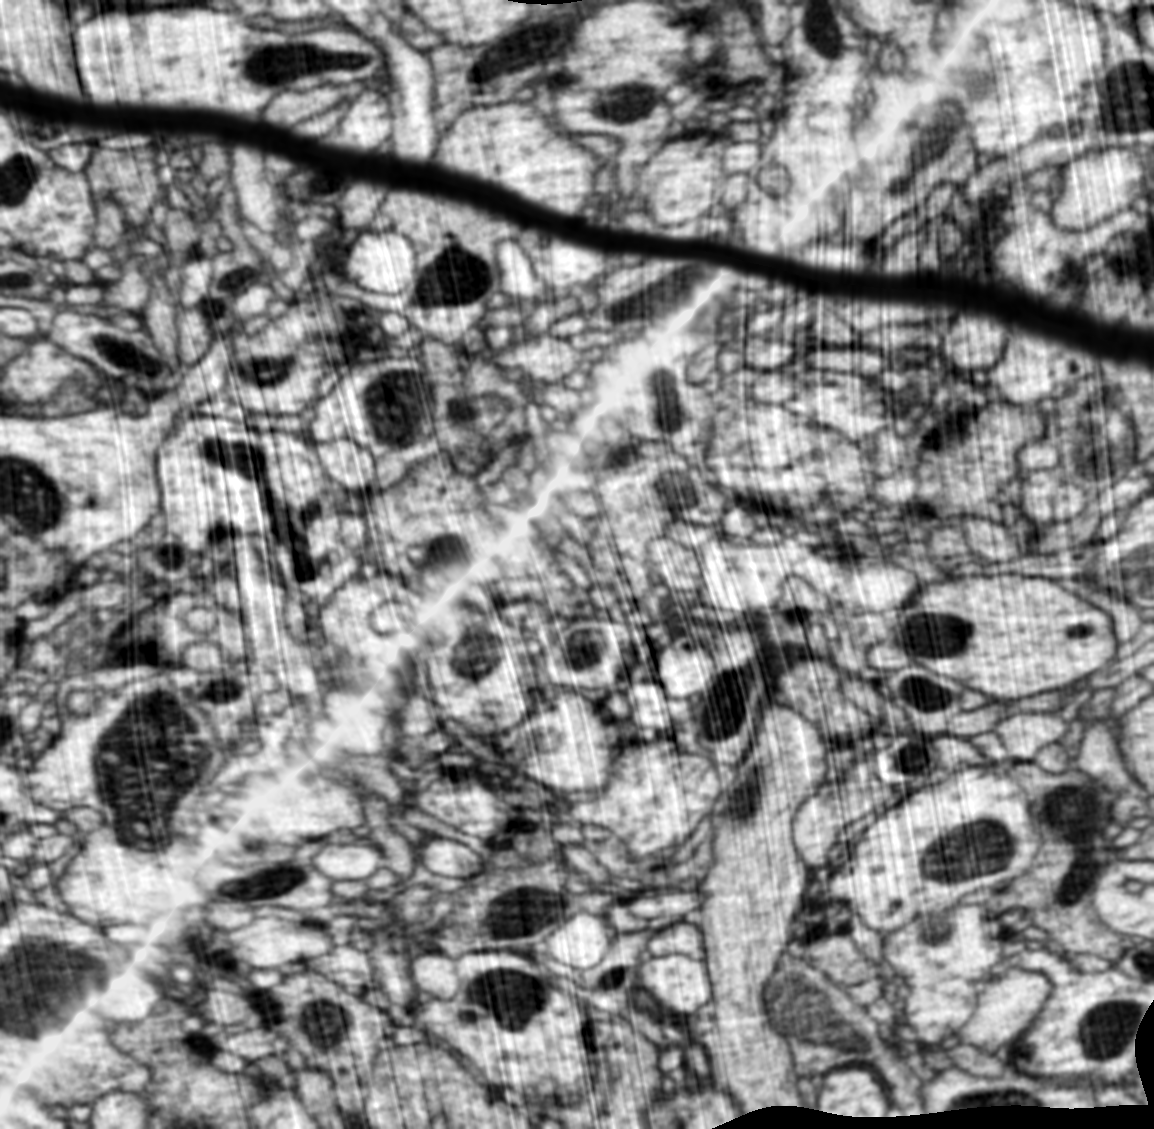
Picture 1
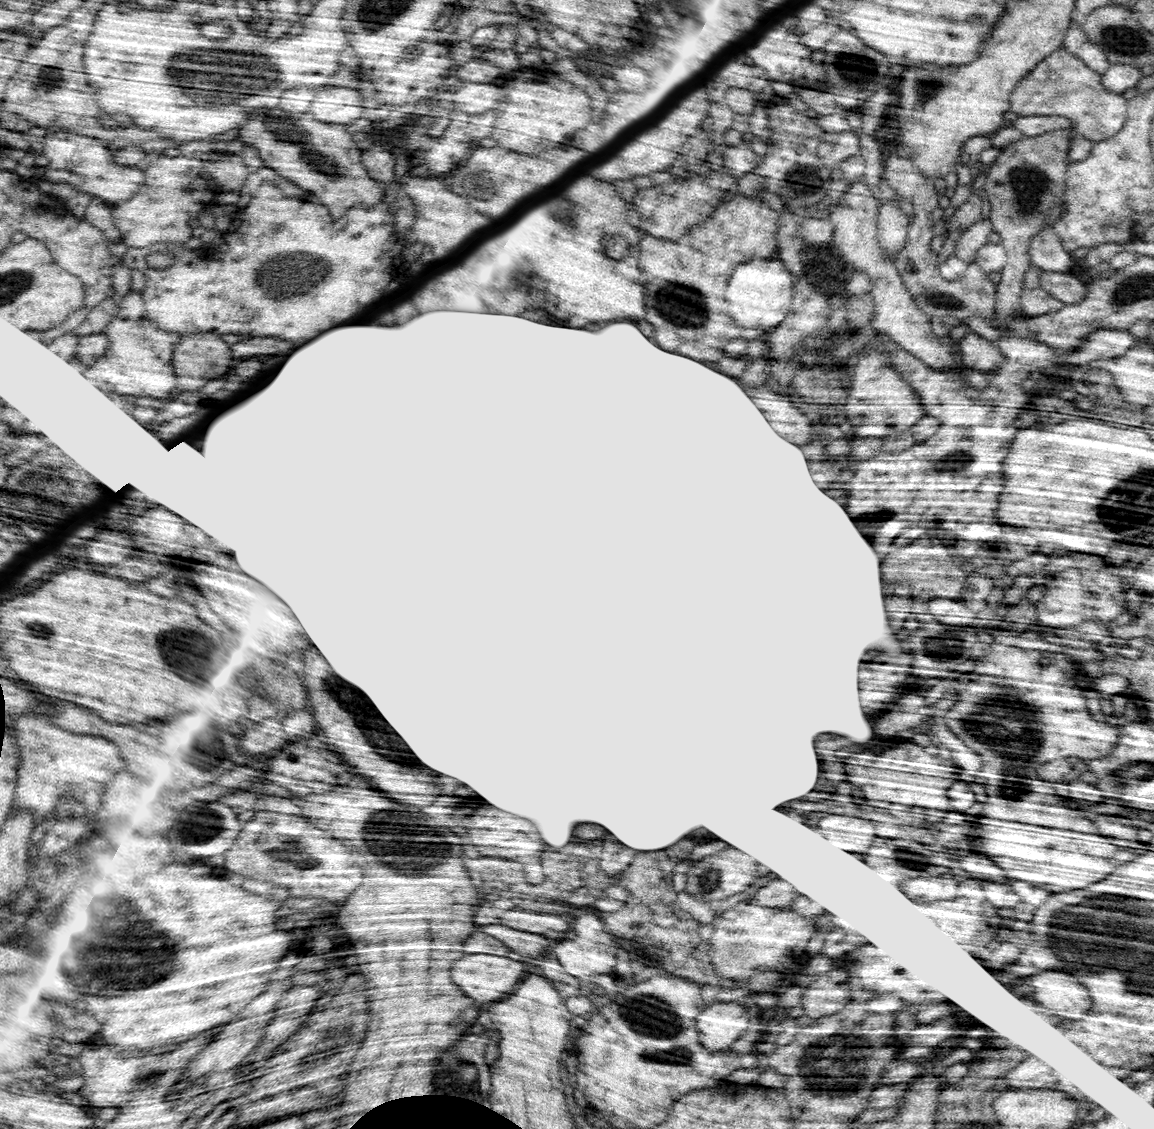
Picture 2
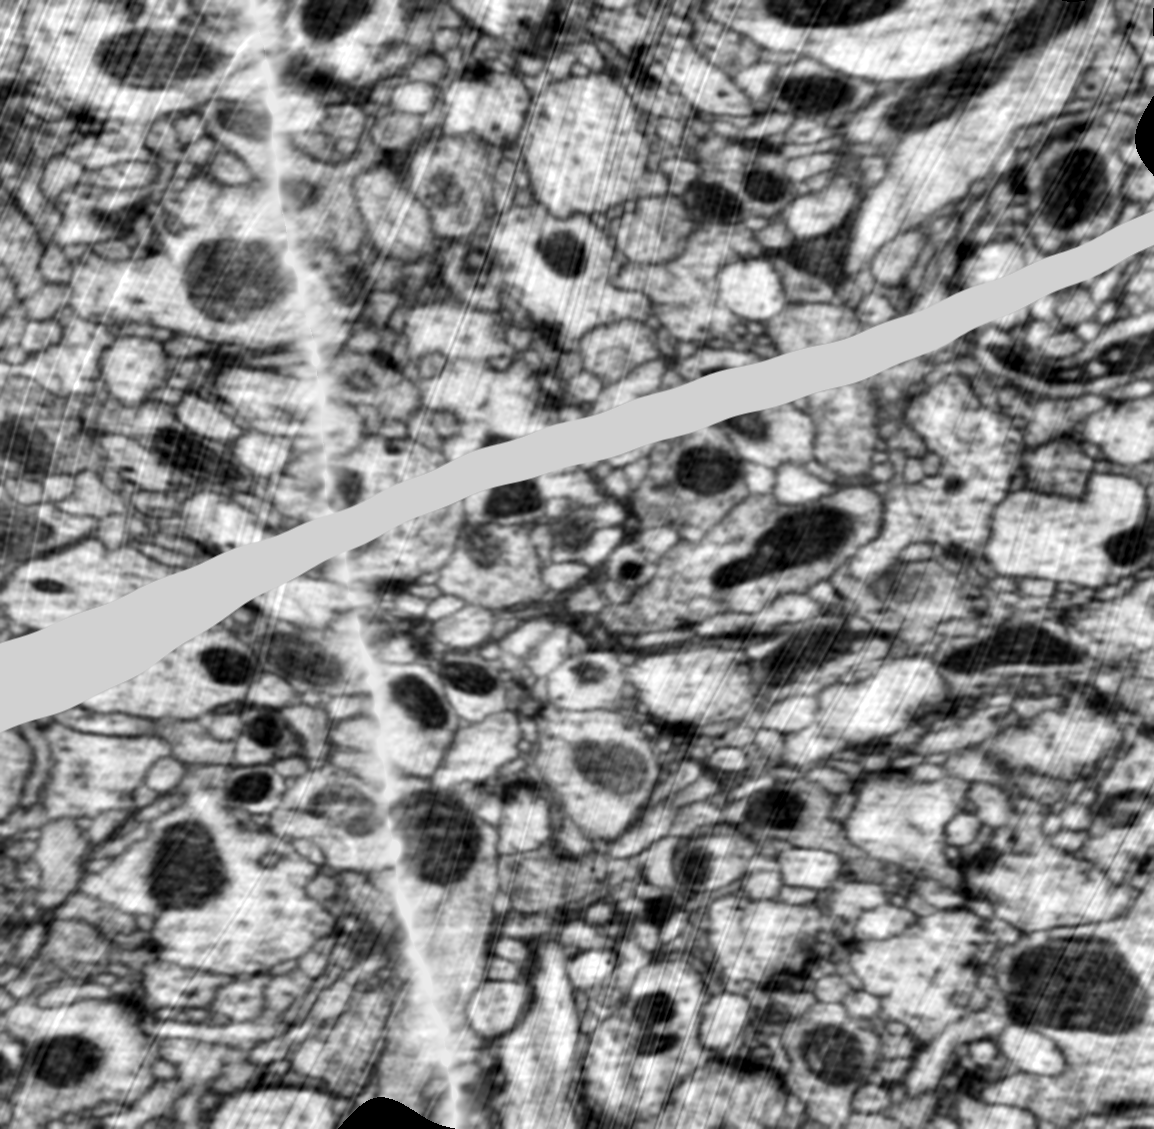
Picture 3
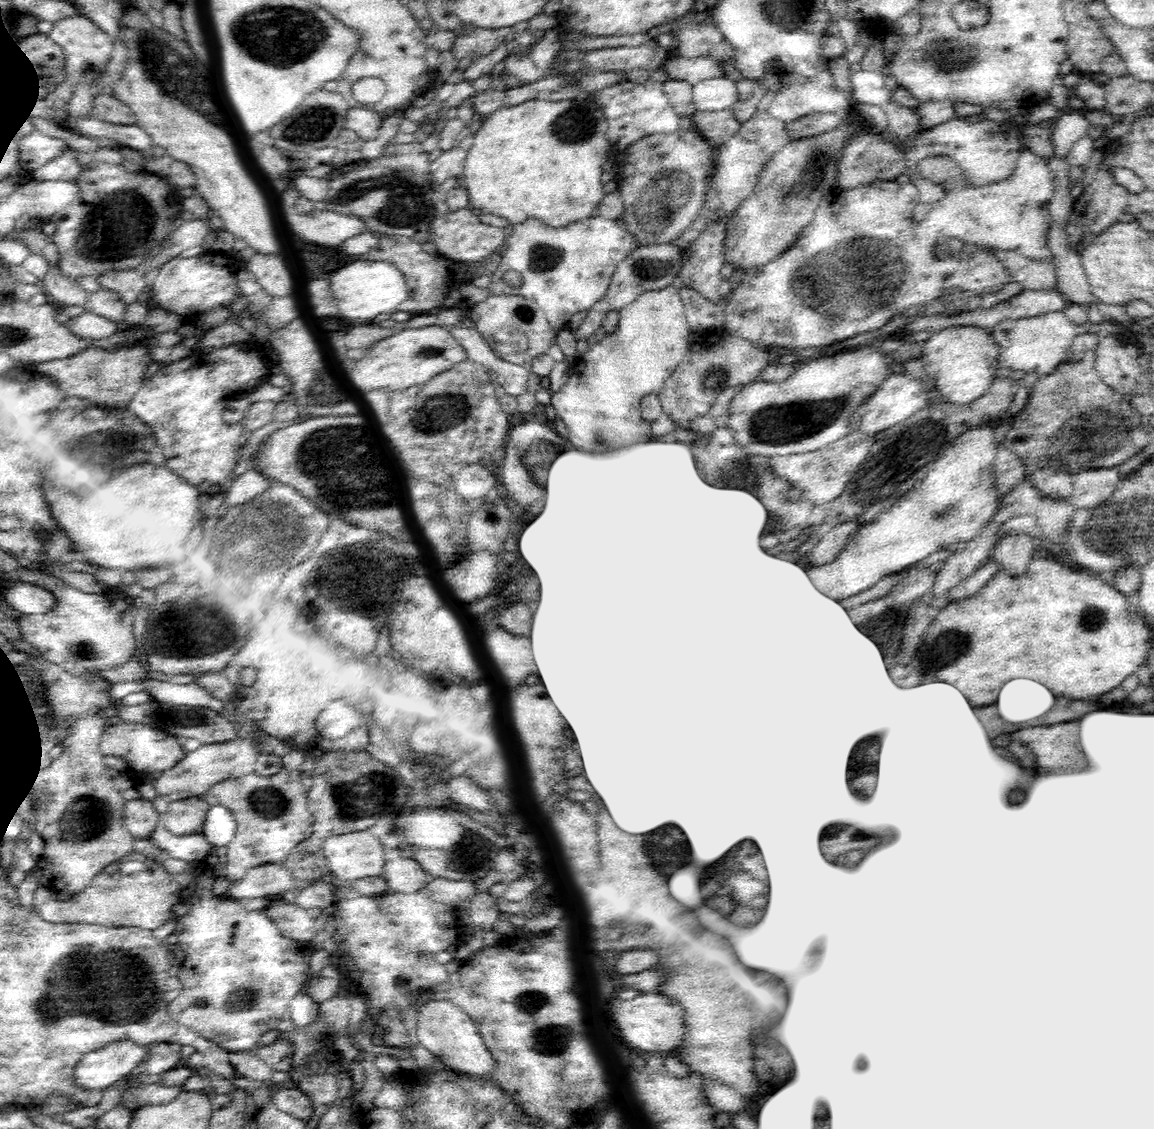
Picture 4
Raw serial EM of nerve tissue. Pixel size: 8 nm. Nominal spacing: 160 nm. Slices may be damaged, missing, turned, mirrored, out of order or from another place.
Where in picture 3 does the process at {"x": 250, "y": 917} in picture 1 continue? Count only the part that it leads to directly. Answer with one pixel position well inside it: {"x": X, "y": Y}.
{"x": 878, "y": 923}

